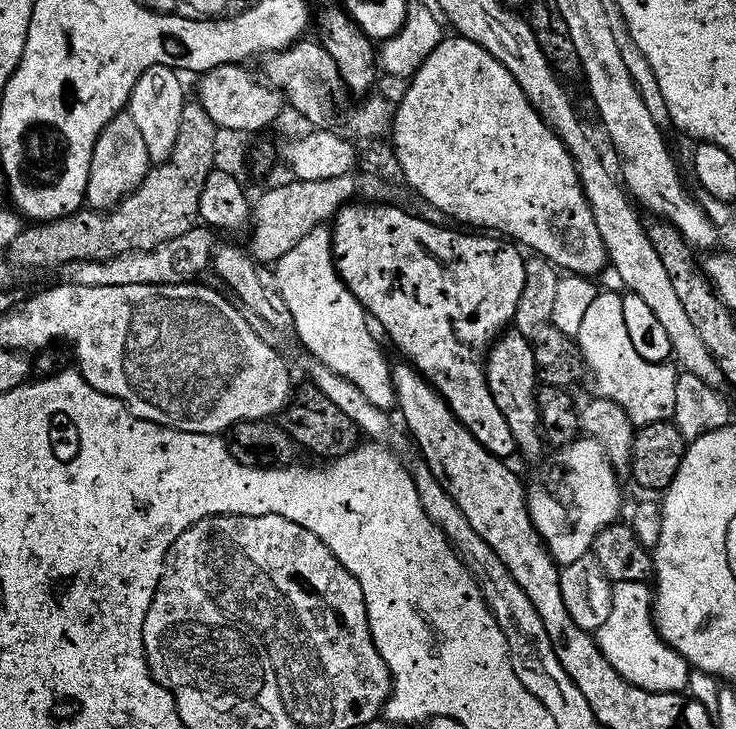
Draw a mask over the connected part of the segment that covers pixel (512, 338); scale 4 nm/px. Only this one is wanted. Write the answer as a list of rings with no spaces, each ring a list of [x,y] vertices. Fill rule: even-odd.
[[[515,330],[501,332],[487,349],[484,373],[490,386],[490,398],[494,398],[494,406],[502,410],[502,418],[506,418],[510,434],[514,434],[519,455],[536,456],[545,450],[546,444],[542,439],[540,427],[540,411],[536,405],[538,377],[531,339]]]

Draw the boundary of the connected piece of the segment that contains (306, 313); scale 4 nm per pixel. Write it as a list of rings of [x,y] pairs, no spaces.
[[[327,227],[315,228],[294,250],[274,265],[278,290],[292,315],[292,328],[312,358],[324,363],[335,374],[348,379],[362,390],[374,406],[391,409],[396,402],[392,368],[380,349],[374,333],[368,329],[369,317],[356,296],[340,281],[332,261],[332,233]]]

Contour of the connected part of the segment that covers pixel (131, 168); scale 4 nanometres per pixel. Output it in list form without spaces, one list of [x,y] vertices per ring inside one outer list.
[[[126,110],[119,112],[100,131],[94,142],[94,154],[90,158],[90,170],[84,191],[87,207],[92,210],[115,208],[125,196],[131,196],[134,189],[140,187],[149,167],[146,142],[138,131],[138,126],[134,126],[134,118]]]

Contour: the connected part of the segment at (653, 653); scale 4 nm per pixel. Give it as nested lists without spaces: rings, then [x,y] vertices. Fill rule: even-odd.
[[[622,581],[613,587],[610,615],[594,634],[603,657],[618,674],[622,674],[622,678],[626,678],[626,682],[642,690],[683,693],[688,684],[687,691],[691,699],[702,702],[709,711],[714,712],[717,708],[719,681],[708,672],[690,670],[682,654],[678,654],[662,639],[652,619],[653,599],[653,589],[642,581]]]

